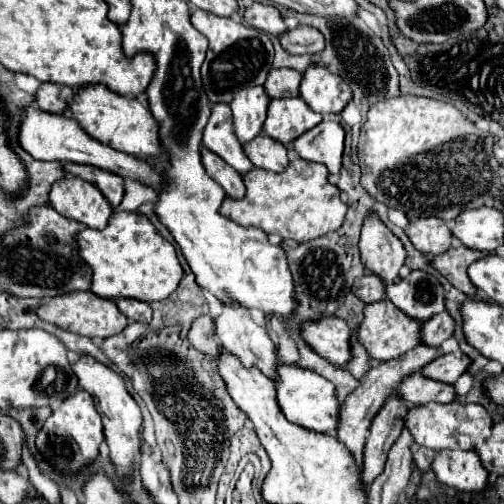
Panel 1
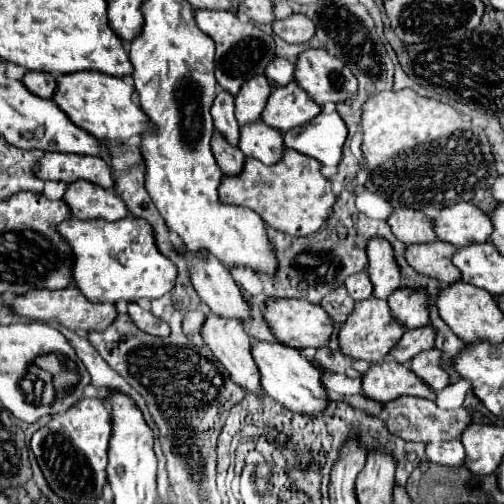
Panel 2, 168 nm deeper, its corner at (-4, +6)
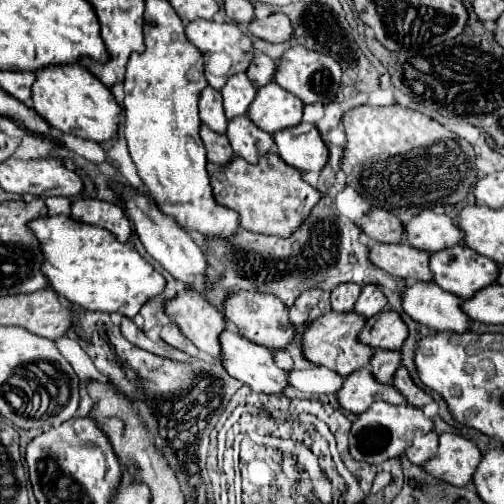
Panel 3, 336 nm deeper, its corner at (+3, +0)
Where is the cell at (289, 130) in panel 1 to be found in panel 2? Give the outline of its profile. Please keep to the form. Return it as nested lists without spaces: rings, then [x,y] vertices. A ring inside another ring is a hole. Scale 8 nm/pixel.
[[[295,81],[287,83],[285,87],[275,87],[269,101],[267,109],[263,109],[263,121],[279,131],[289,131],[293,127],[299,127],[313,117],[319,115],[319,105],[295,85]]]

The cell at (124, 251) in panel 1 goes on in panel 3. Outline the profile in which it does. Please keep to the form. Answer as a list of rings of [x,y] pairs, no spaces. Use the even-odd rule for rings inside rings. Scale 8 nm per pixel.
[[[48,215],[34,219],[30,229],[44,251],[44,275],[50,279],[52,289],[86,311],[116,311],[134,317],[146,301],[160,295],[166,287],[166,279],[130,243],[120,243],[102,227],[74,221],[66,215]]]

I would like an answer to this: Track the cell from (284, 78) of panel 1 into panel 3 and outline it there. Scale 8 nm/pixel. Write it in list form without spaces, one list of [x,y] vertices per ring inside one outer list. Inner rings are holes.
[[[256,55],[252,67],[248,67],[246,75],[248,75],[248,79],[252,79],[252,83],[256,83],[256,87],[264,87],[266,83],[274,81],[276,63],[272,59],[268,59],[266,55]]]

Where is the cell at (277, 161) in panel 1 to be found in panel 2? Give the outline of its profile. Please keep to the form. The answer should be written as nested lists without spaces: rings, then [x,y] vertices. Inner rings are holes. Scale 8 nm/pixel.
[[[253,121],[251,125],[241,127],[239,149],[247,157],[255,157],[265,165],[273,165],[283,157],[285,145],[277,129],[265,125],[263,121]]]

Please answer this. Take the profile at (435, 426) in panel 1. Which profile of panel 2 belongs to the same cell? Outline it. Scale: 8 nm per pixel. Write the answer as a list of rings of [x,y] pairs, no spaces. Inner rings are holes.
[[[397,397],[395,401],[385,403],[385,427],[391,435],[401,437],[403,441],[421,441],[421,443],[437,443],[437,441],[449,441],[449,439],[459,439],[465,427],[471,423],[471,409],[455,409],[455,411],[445,411],[435,405],[435,401],[421,399],[421,397]]]

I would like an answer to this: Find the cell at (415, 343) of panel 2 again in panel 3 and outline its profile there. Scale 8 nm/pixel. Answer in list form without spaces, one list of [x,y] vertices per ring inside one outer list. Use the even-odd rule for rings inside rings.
[[[376,349],[370,365],[372,365],[372,373],[376,375],[376,379],[380,379],[380,383],[390,383],[396,369],[400,367],[402,361],[402,353],[400,351],[380,351]]]

